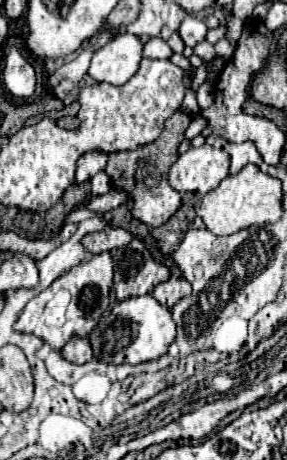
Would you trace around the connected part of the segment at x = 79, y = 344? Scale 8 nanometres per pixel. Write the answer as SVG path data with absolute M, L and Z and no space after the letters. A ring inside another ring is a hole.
M72 337L62 349L60 349L62 357L70 363L86 363L92 359L92 349L88 339L82 337Z

